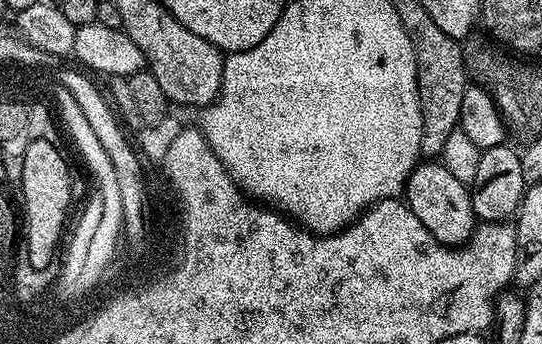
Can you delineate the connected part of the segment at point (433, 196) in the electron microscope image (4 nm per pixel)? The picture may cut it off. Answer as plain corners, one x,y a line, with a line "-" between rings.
421,161
409,173
402,192
408,208
434,233
434,237
448,247
458,247
468,242
468,238
478,226
478,220
472,204
472,193
469,184
458,181
443,161

